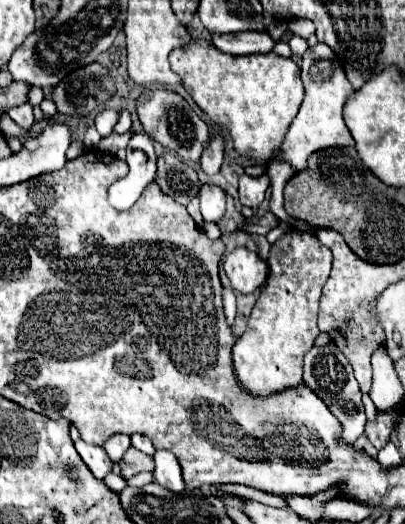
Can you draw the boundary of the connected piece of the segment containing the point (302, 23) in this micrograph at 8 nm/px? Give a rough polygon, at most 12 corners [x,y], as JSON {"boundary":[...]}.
{"boundary":[[292,20],[288,30],[302,38],[314,34],[314,22]]}

